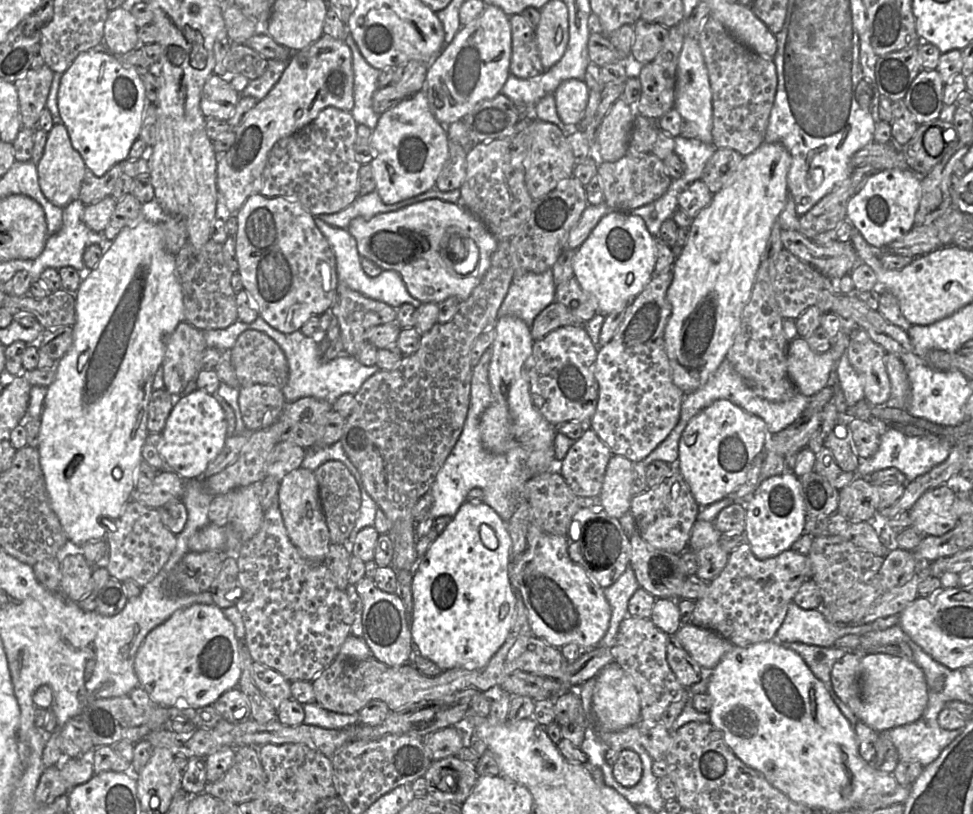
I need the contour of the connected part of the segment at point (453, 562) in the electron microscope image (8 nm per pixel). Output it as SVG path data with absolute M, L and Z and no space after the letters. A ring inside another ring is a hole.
M466 501L452 518L448 527L439 535L435 543L427 553L417 561L417 569L412 582L412 594L414 601L413 621L411 623L411 635L415 653L434 662L443 671L454 668L473 670L485 666L490 659L504 645L509 634L513 631L516 619L517 596L509 578L509 566L512 562L512 539L508 530L508 524L499 514L486 503L473 503Z

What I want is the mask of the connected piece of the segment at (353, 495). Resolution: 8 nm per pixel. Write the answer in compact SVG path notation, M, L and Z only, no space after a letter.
M331 460L323 463L314 471L314 475L319 486L321 505L331 542L346 545L361 507L359 486L347 467L340 461Z

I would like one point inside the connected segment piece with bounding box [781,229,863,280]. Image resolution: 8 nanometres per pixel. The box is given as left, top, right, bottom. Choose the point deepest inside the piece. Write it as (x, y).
(835, 259)

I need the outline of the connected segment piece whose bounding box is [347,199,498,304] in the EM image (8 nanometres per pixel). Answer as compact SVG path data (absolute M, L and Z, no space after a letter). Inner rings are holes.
M427 199L396 211L377 214L370 219L356 217L350 221L347 230L355 238L361 257L371 260L383 270L396 271L408 292L422 303L438 304L451 296L456 297L459 301L466 300L488 271L491 257L498 245L498 240L485 224L462 204L449 203L440 199ZM450 235L463 235L475 242L479 250L479 259L472 272L460 274L455 270L457 263L453 263L446 251Z

